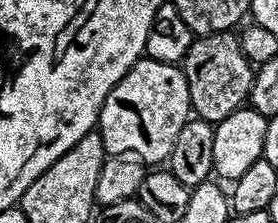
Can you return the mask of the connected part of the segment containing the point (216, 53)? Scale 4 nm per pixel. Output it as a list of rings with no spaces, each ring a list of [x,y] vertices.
[[[234,32],[195,37],[180,63],[180,69],[188,84],[191,111],[211,124],[222,122],[233,110],[243,109],[256,73],[242,51],[239,35]]]

